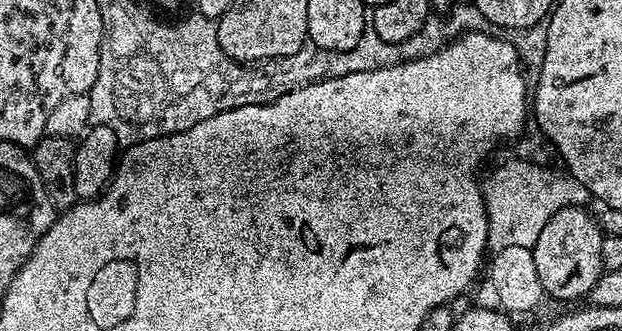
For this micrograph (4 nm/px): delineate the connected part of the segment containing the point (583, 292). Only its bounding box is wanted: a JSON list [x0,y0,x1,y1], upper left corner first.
[531,205,606,301]

